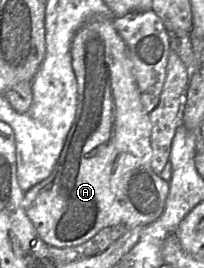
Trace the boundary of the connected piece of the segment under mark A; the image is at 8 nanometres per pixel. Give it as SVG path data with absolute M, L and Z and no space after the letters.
M90 19L75 34L71 44L72 68L77 82L75 118L51 174L29 189L23 207L41 239L58 248L79 246L99 231L114 225L146 226L163 213L169 182L151 168L151 123L144 111L133 75L133 61L112 20Z

